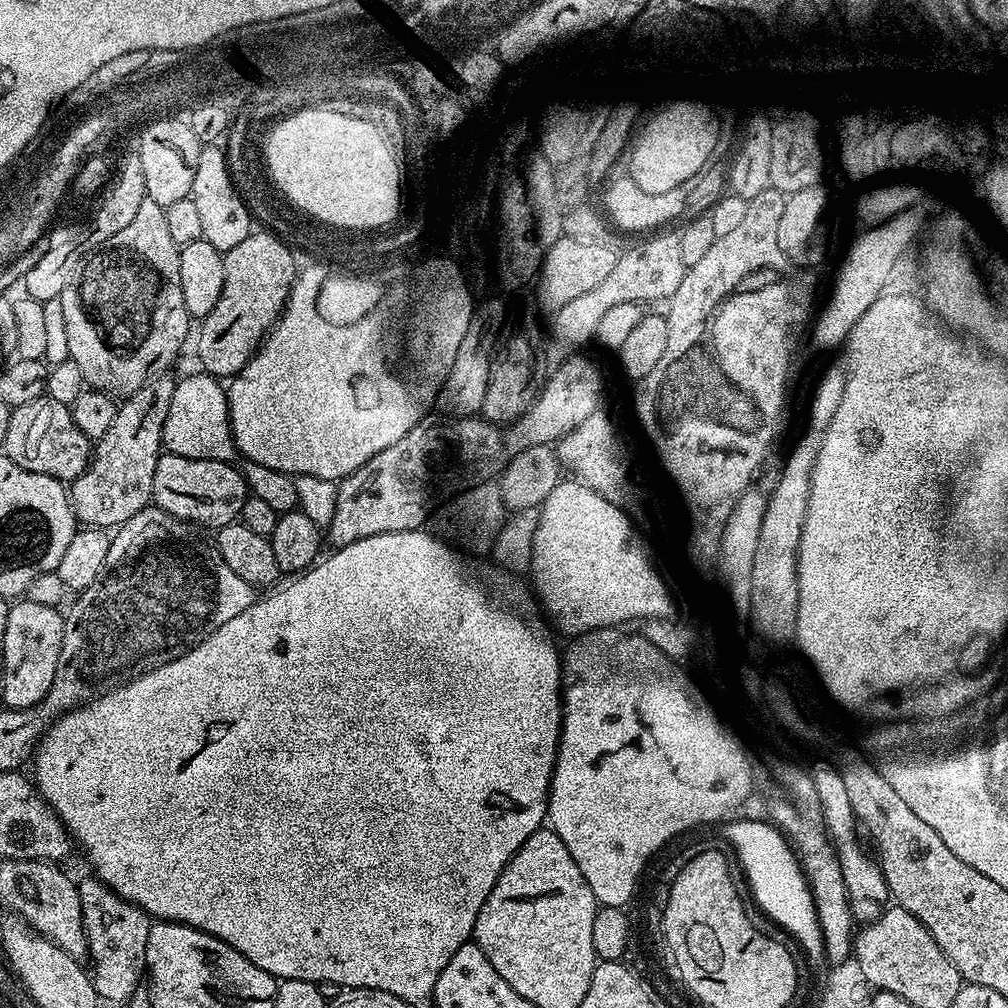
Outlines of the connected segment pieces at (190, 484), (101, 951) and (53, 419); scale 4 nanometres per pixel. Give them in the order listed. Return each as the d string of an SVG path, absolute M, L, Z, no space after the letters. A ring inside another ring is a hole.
M162 454L154 466L152 504L189 525L222 529L239 517L250 495L245 475L234 467L224 461Z
M89 878L89 880L79 881L78 887L80 889L80 902L82 904L82 922L84 923L84 934L86 936L86 942L88 943L88 955L86 957L87 963L92 963L92 968L90 966L90 975L92 978L92 985L96 991L97 997L101 1001L109 1000L112 1004L124 1004L132 995L136 992L136 987L141 987L142 981L146 976L146 969L144 963L146 962L146 938L148 937L148 930L150 927L150 918L147 913L145 913L137 904L132 903L131 900L123 900L120 896L117 896L107 884L103 884L102 881Z
M46 394L9 411L2 452L22 470L46 474L61 482L76 480L90 464L90 442L74 426L71 407L54 402Z

